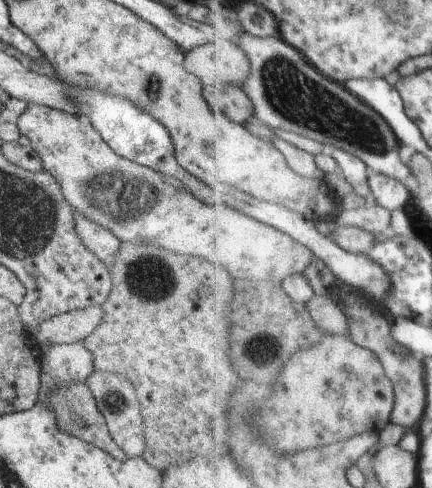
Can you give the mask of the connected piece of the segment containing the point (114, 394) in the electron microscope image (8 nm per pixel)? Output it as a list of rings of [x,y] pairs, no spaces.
[[[93,371],[86,379],[85,384],[95,400],[97,411],[104,419],[112,442],[127,456],[128,459],[140,457],[145,447],[149,444],[144,437],[142,416],[139,411],[138,401],[133,396],[130,382],[121,380],[113,374]]]

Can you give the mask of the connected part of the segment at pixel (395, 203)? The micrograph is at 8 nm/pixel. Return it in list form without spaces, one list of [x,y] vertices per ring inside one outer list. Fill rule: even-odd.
[[[375,172],[370,176],[369,183],[373,194],[372,201],[389,211],[401,209],[409,200],[415,200],[411,190],[402,181],[385,174]]]

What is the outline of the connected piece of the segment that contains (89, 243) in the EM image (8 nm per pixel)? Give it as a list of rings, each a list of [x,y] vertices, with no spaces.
[[[85,218],[74,220],[74,232],[80,244],[110,270],[121,246],[118,239],[109,230]]]

